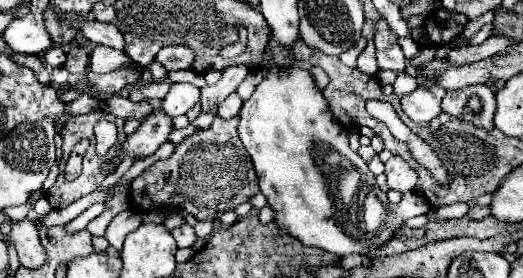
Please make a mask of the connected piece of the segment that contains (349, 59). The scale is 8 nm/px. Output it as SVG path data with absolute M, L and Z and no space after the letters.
M361 38L361 40L357 42L357 46L355 46L355 48L351 48L351 50L347 50L347 52L343 52L343 54L339 56L339 60L341 60L345 66L353 68L353 66L355 66L355 62L357 62L357 56L359 56L363 50L365 50L365 38Z

